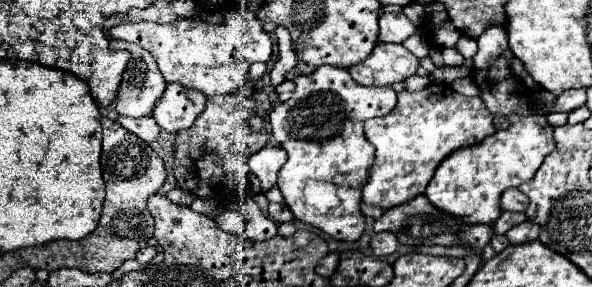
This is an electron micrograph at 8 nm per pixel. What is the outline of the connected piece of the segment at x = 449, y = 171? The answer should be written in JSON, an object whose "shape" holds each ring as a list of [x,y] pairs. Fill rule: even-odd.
{"shape":[[[491,25],[477,39],[479,51],[473,57],[473,81],[481,89],[481,99],[485,101],[491,113],[503,113],[509,117],[509,127],[501,129],[477,143],[477,147],[465,147],[457,153],[451,153],[435,171],[425,197],[433,207],[453,215],[463,217],[467,225],[485,223],[493,225],[501,217],[499,199],[505,189],[519,187],[535,177],[541,167],[545,155],[555,149],[553,127],[547,123],[543,113],[533,113],[527,107],[527,99],[523,95],[523,85],[511,75],[511,59],[513,53],[507,45],[507,33],[501,25]]]}

